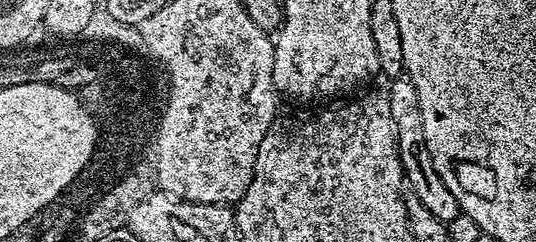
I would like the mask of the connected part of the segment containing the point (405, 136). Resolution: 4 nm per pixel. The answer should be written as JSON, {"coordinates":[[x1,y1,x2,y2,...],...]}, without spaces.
{"coordinates":[[403,75,394,78,390,85,391,98,386,98,385,104,389,110,393,129,397,134,397,149,400,153,399,162,403,164,406,188,415,192,414,200,423,205,425,211,433,214,438,221,445,223,449,219,457,219,457,215,461,211,457,199,453,199,449,187,445,187,445,183,441,183,437,171,433,171,430,161,426,160,421,152,423,132,421,131,419,108,416,105,417,93,415,88]]}

